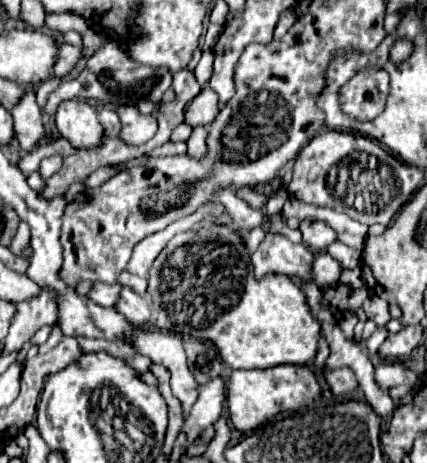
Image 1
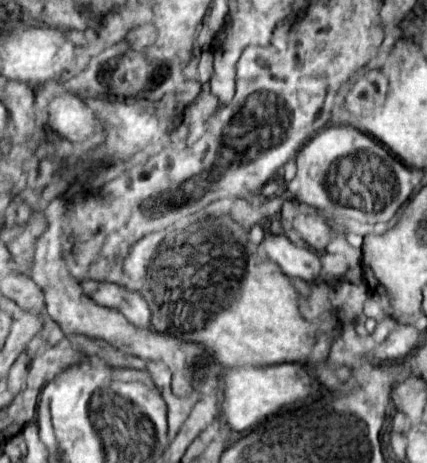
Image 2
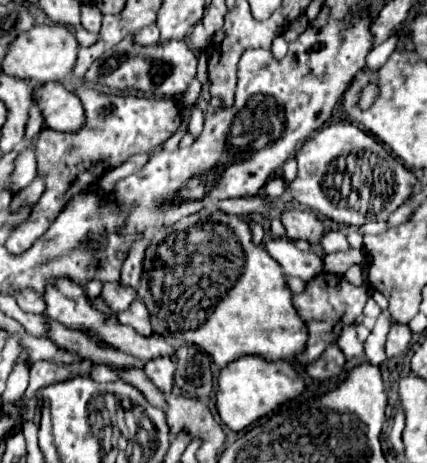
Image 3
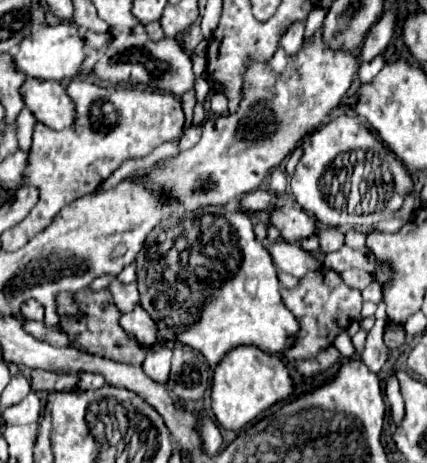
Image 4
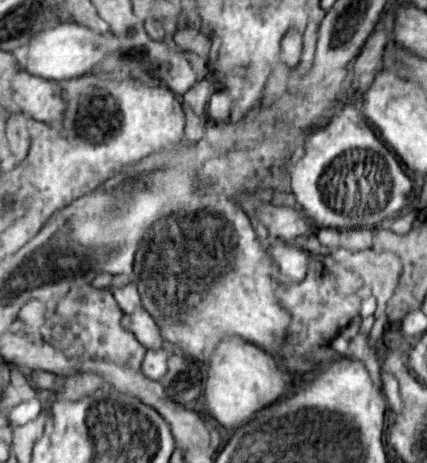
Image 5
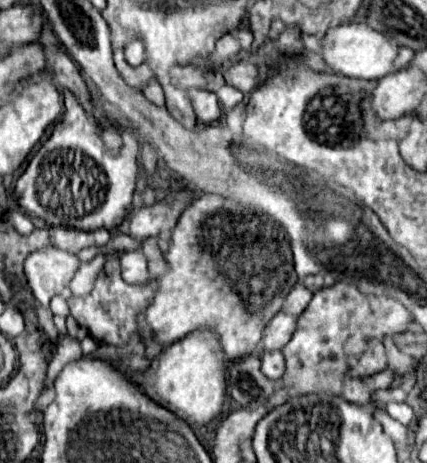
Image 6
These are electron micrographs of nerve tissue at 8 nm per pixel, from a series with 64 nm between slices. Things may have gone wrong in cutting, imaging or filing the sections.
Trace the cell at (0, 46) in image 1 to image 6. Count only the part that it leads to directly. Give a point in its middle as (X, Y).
(350, 50)

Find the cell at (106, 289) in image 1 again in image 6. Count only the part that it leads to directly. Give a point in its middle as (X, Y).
(292, 306)

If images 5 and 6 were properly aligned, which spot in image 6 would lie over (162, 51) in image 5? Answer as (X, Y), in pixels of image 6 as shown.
(264, 51)

